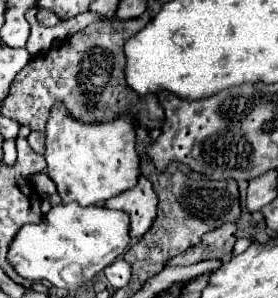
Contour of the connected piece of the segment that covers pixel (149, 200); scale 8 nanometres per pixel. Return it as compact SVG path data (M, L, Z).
M145 176L139 178L135 188L109 198L105 206L115 208L115 210L125 210L127 214L131 214L131 236L133 238L143 236L151 228L157 216L157 196L155 196L153 184Z

